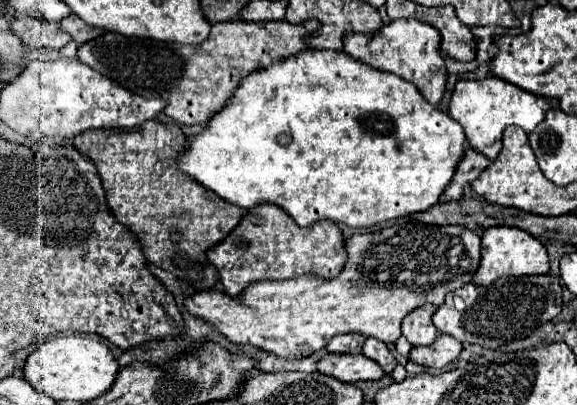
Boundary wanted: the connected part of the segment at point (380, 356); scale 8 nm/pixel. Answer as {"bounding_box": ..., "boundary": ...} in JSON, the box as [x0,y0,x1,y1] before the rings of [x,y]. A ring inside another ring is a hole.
{"bounding_box":[363,337,397,375],"boundary":[[[369,337],[369,339],[365,341],[363,353],[365,353],[369,359],[373,359],[375,363],[379,363],[381,369],[385,371],[385,375],[391,375],[393,367],[397,365],[397,359],[395,359],[395,355],[389,351],[389,347],[387,347],[383,341],[375,339],[375,337]]]}

